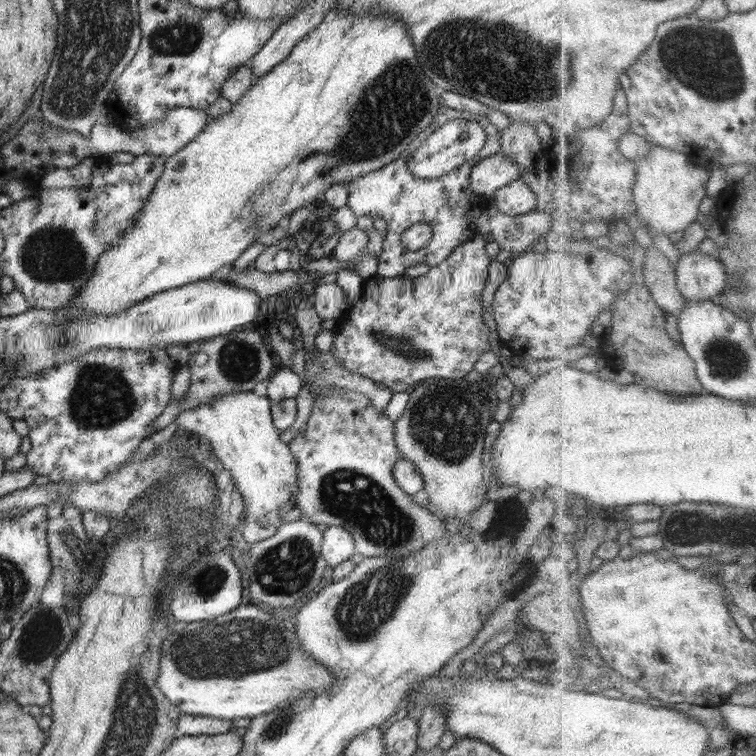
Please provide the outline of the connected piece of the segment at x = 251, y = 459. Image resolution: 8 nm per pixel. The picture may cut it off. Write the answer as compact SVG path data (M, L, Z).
M253 391L231 392L199 404L196 408L182 411L175 419L179 431L186 431L195 440L209 440L213 448L212 456L217 459L217 466L230 471L235 487L244 501L245 518L240 522L240 529L246 542L254 543L266 540L278 532L283 523L282 516L295 507L298 492L298 465L296 457L291 453L288 443L280 439L281 432L273 423L271 415L272 400L268 397L256 395Z

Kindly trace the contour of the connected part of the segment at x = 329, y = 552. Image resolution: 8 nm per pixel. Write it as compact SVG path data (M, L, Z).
M340 525L329 526L323 532L321 555L328 566L342 564L350 560L356 552L353 536L347 528Z

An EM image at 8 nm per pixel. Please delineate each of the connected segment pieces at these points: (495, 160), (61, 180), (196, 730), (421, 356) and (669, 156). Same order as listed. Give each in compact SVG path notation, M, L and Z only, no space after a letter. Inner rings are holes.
M501 152L487 156L472 167L469 179L470 188L481 195L486 203L502 186L510 184L521 176L519 166Z
M86 156L72 168L54 168L44 173L36 186L41 188L80 188L89 186L96 158Z
M182 714L176 725L176 738L184 736L222 735L234 729L234 722L230 720L214 719L208 716L192 716Z
M476 233L471 240L459 245L454 249L450 256L438 266L428 267L426 274L418 276L416 278L406 278L405 276L384 278L376 274L374 277L363 279L364 287L362 287L362 294L360 294L360 300L356 304L349 306L340 318L338 323L333 329L334 337L330 352L333 352L334 360L340 364L340 368L346 368L350 372L356 372L358 376L364 376L364 378L379 382L384 387L388 387L393 393L396 392L410 392L410 390L432 378L460 381L468 375L469 372L474 370L474 364L478 361L478 356L483 352L491 350L489 326L483 321L483 306L482 306L482 291L486 287L488 280L488 268L490 267L490 258L485 250L487 244L483 236L480 233Z
M652 143L652 152L638 163L638 180L635 184L635 199L638 215L656 235L669 236L684 232L690 224L697 222L700 206L709 196L709 182L713 171L695 166L685 152Z

